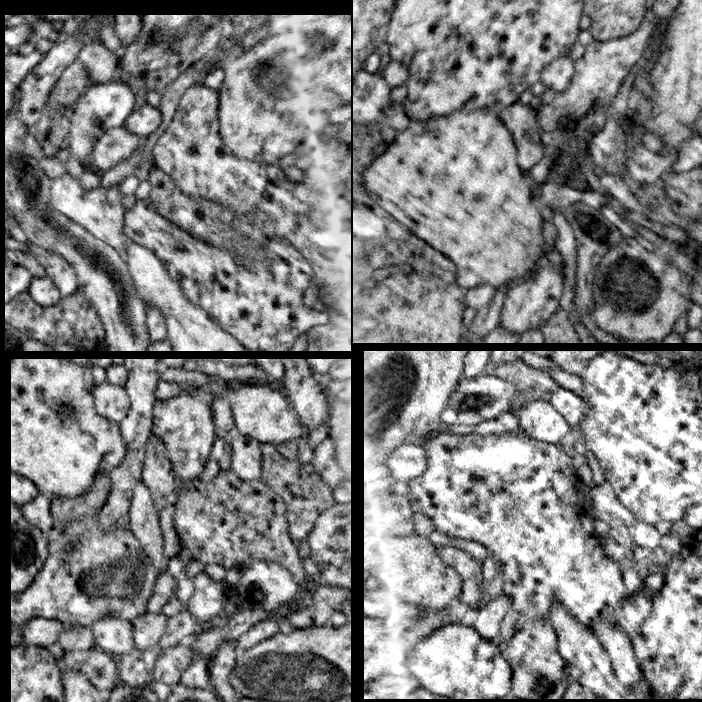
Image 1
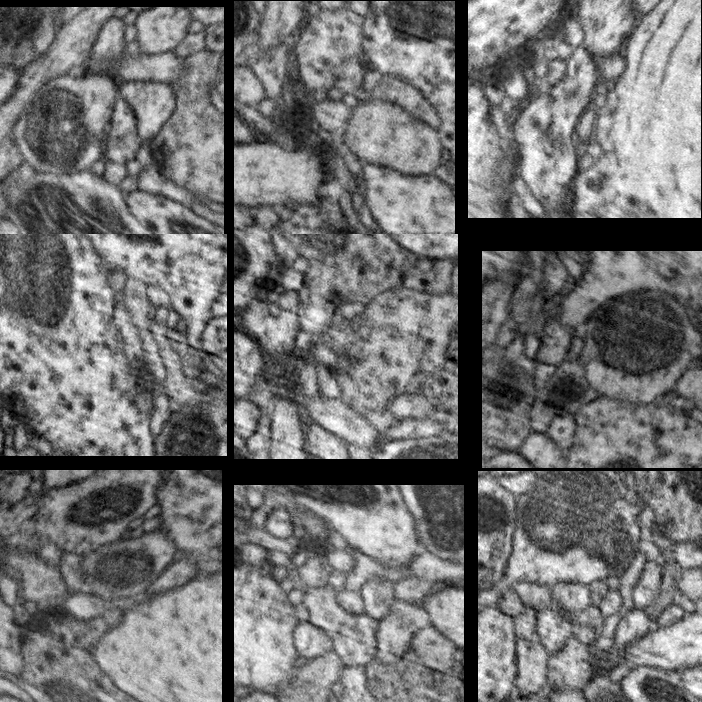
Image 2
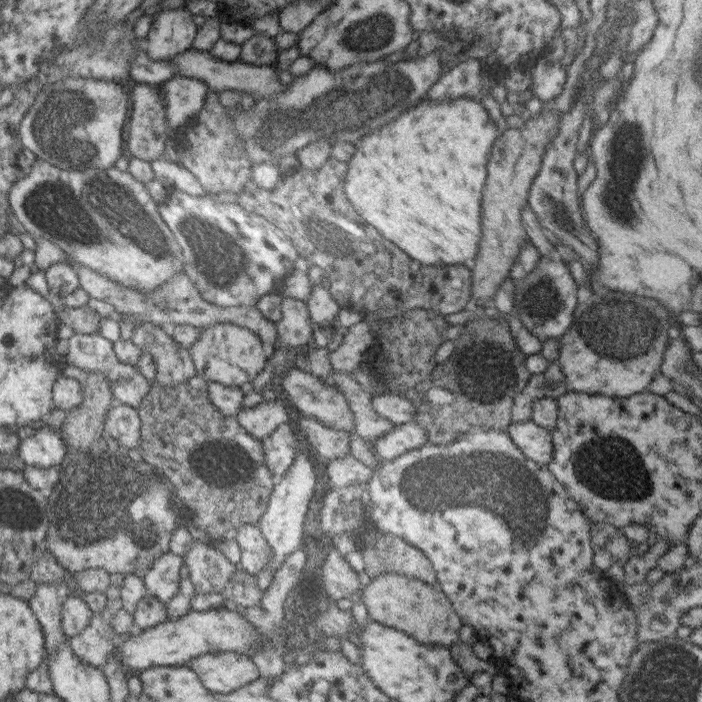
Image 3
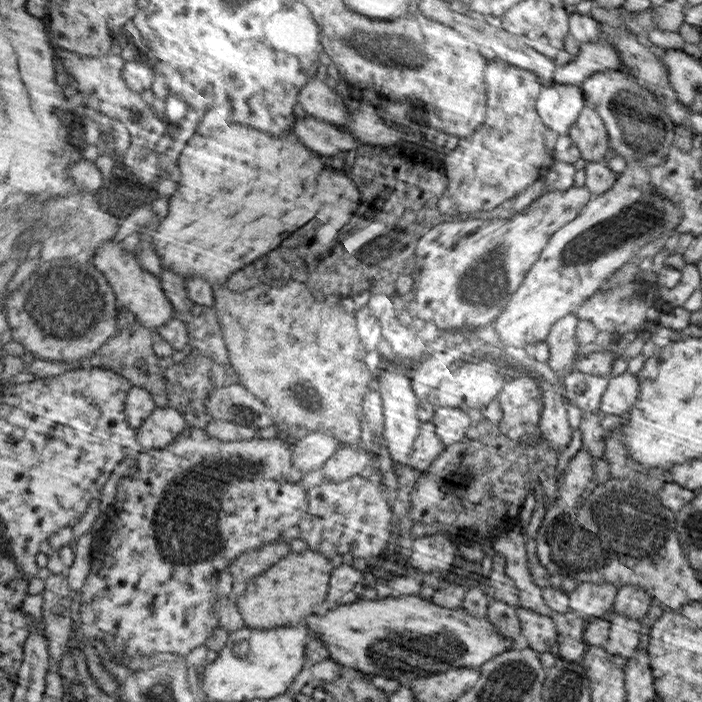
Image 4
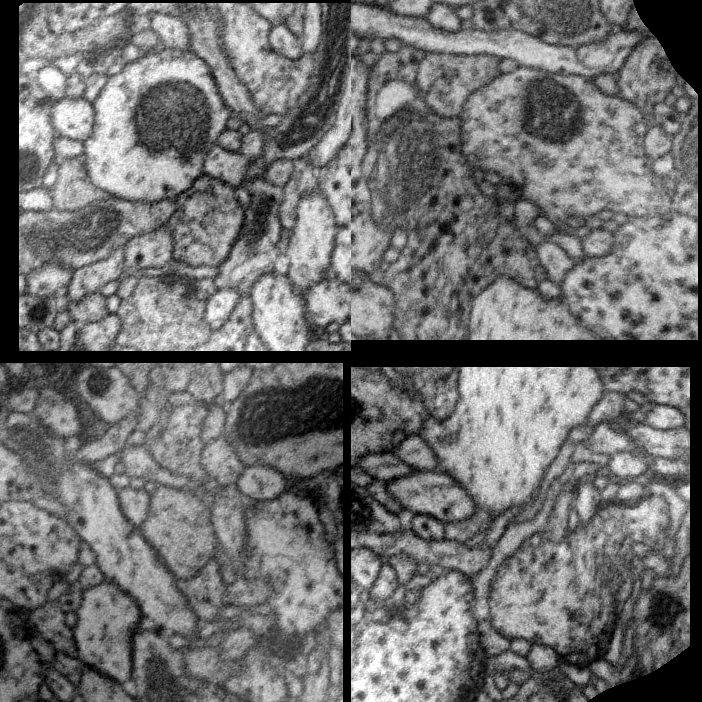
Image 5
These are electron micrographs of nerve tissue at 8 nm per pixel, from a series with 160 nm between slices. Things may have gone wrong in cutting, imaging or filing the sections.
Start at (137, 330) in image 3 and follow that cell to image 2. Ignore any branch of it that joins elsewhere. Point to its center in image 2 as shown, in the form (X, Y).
(393, 636)

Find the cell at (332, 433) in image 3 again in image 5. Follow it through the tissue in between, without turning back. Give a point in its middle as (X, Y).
(222, 464)

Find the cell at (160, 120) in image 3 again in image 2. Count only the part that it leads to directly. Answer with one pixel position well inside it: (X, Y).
(122, 141)

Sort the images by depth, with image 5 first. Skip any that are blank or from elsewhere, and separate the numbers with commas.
5, 1, 4, 2, 3

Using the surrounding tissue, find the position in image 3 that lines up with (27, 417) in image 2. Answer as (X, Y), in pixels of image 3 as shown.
(503, 664)

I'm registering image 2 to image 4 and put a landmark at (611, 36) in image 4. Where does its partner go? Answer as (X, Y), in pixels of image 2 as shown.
(88, 34)

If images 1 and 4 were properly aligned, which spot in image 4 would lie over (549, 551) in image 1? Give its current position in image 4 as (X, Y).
(153, 557)

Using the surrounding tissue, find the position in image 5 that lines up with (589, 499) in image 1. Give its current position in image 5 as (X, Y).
(324, 642)

